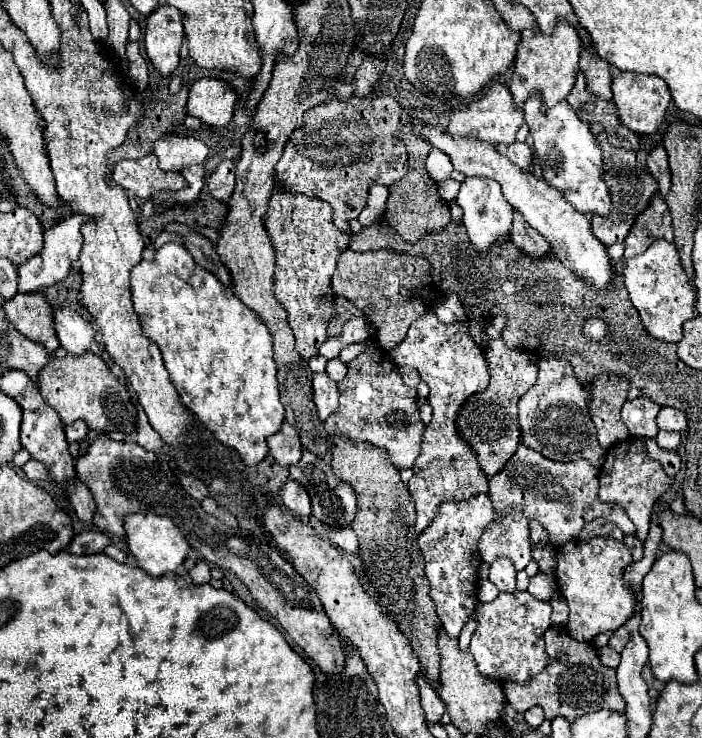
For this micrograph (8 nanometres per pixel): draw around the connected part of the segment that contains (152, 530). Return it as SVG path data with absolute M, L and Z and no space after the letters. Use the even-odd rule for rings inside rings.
M134 513L126 519L124 529L128 539L128 551L138 559L138 567L144 569L148 575L162 577L166 573L174 573L188 555L188 541L168 517L160 517L154 513Z

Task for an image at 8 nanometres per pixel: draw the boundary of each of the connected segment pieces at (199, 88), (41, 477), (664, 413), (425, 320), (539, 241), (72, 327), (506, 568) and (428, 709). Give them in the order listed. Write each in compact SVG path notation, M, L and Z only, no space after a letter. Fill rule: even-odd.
M202 77L188 93L186 113L198 117L208 127L226 127L232 121L236 93L220 79Z
M30 459L24 467L22 467L24 475L30 479L30 481L48 481L48 473L46 473L46 467L40 463L40 461L34 461Z
M662 407L656 423L660 429L668 429L668 431L684 431L686 429L686 415L680 409L674 407Z
M426 313L424 317L416 319L410 329L406 339L390 351L390 359L396 365L408 365L414 367L422 381L428 383L430 387L430 407L432 407L432 421L424 429L422 435L422 449L420 455L412 467L414 475L408 481L408 491L414 499L416 505L416 533L420 535L430 521L434 519L438 505L448 503L448 501L466 501L474 495L488 493L488 477L478 469L478 461L474 461L474 455L470 453L470 447L462 437L458 437L456 431L456 415L466 401L476 391L482 391L488 385L488 369L484 361L484 351L474 345L472 337L468 335L468 323L454 323L454 325L444 325L438 321L436 313Z
M518 211L514 213L514 229L512 229L512 241L516 243L516 247L530 255L530 257L536 257L536 259L542 259L544 255L550 253L550 243L544 241L544 237L532 229L522 215L518 215Z
M56 309L54 323L56 323L60 345L72 357L80 357L86 351L90 351L90 345L94 343L96 333L94 333L92 323L84 315L80 315L74 309Z
M498 559L490 565L490 573L488 573L488 579L500 589L500 591L506 591L506 593L512 593L516 591L516 569L512 565L510 559Z
M422 685L420 687L420 697L422 697L422 711L426 715L426 721L440 721L440 715L446 713L446 705L440 699L440 695L434 691L434 687L430 685Z

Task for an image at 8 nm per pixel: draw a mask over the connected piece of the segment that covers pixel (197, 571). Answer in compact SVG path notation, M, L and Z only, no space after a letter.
M198 561L196 567L190 571L190 577L192 577L192 583L194 585L204 585L204 583L210 583L212 575L210 575L210 565L206 561Z

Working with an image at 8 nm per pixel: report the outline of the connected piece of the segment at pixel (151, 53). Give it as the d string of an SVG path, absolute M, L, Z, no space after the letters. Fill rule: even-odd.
M160 5L146 19L146 51L154 67L162 75L170 75L180 61L180 47L184 41L184 15L182 11Z

